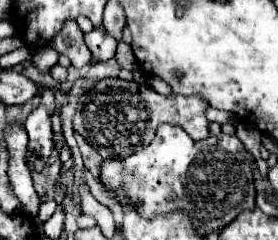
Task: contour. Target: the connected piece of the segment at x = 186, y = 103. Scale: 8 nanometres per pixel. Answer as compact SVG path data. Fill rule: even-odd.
M120 78L100 80L88 94L78 100L78 112L74 116L74 130L86 138L86 142L98 150L98 154L106 160L122 160L136 150L146 148L154 138L154 132L160 124L176 124L184 128L194 140L202 140L210 136L208 130L208 102L202 96L162 96L154 92L146 84L126 82Z

